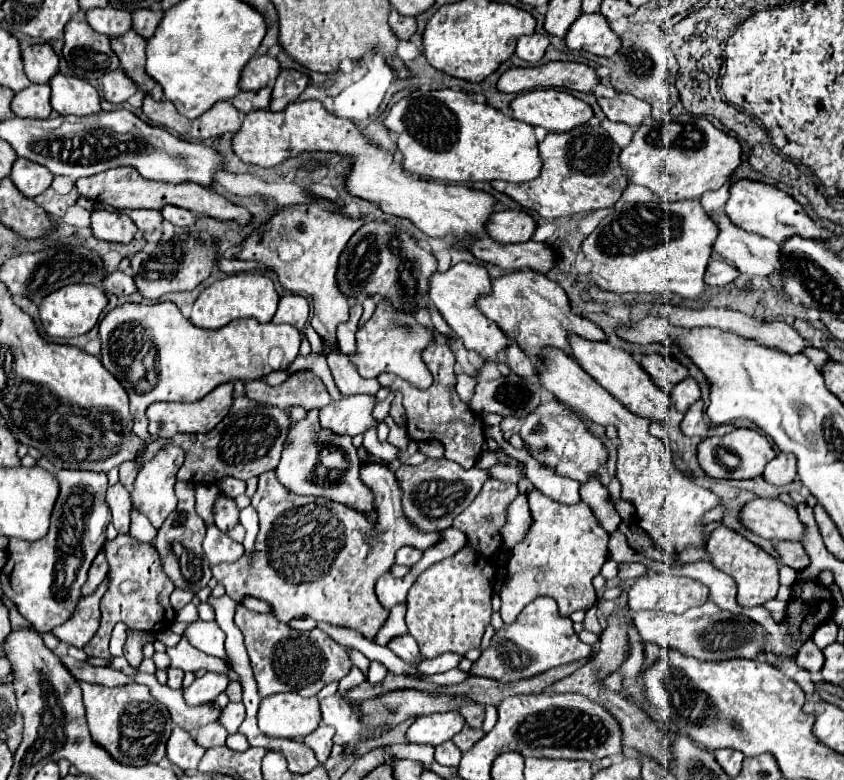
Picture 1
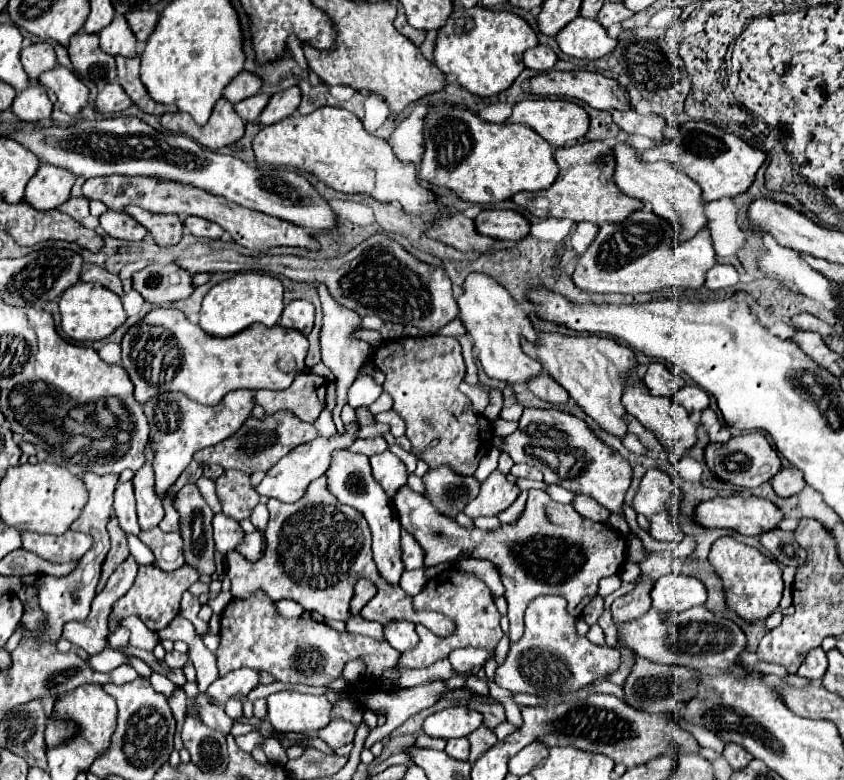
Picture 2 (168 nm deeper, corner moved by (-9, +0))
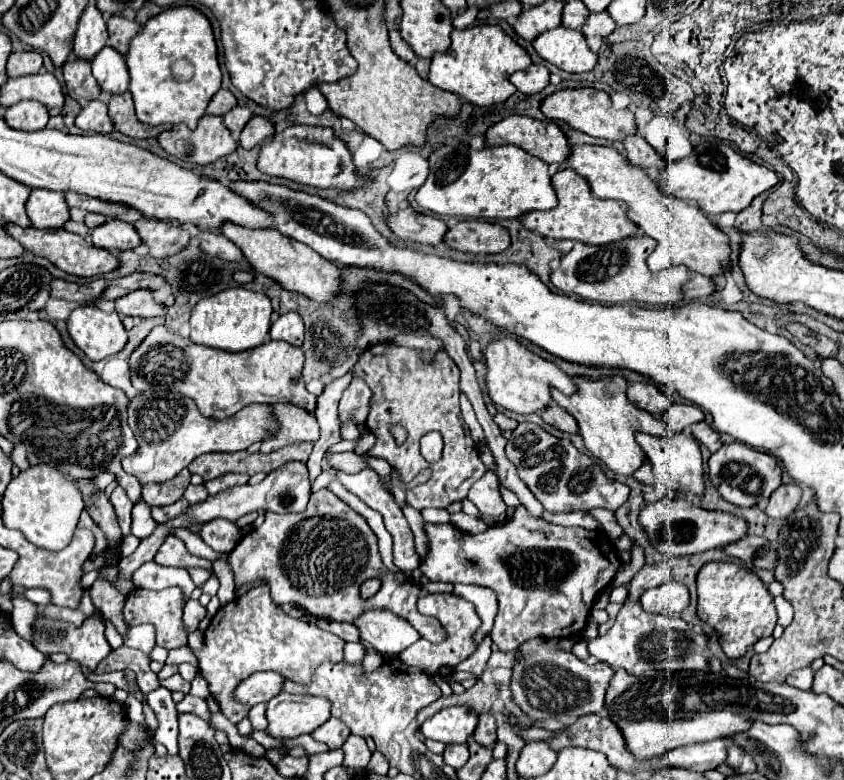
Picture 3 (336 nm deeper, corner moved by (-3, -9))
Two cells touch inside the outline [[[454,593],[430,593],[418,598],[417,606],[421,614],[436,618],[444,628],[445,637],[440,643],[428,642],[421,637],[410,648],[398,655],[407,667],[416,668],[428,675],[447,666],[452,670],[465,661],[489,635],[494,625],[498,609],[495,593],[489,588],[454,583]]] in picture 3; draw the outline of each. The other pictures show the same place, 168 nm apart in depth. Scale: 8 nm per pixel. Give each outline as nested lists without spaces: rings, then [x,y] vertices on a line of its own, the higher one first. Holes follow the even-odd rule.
[[[454,583],[454,593],[471,601],[475,605],[477,615],[481,619],[481,627],[475,631],[474,641],[476,645],[483,642],[483,638],[489,635],[494,625],[494,619],[498,609],[495,593],[489,588],[476,587],[476,585],[466,585]]]
[[[430,593],[418,598],[417,606],[421,614],[436,618],[441,623],[445,637],[440,643],[428,642],[421,637],[410,648],[405,649],[398,655],[398,658],[407,667],[416,668],[428,675],[434,675],[443,666],[452,670],[455,669],[459,663],[465,661],[477,650],[478,646],[475,644],[474,634],[481,627],[481,619],[471,601],[465,600],[456,593]]]

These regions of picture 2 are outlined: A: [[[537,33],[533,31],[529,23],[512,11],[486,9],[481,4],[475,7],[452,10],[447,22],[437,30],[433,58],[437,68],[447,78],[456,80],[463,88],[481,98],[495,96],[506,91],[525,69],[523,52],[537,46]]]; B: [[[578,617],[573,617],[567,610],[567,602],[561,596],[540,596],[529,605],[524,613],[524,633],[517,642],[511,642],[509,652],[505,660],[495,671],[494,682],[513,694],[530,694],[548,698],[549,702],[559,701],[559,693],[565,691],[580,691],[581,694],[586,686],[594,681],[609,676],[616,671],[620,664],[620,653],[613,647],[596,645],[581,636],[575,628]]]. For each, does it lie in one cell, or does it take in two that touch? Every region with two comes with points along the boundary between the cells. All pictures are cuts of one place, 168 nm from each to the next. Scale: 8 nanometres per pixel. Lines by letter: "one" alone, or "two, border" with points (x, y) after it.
A: one
B: one

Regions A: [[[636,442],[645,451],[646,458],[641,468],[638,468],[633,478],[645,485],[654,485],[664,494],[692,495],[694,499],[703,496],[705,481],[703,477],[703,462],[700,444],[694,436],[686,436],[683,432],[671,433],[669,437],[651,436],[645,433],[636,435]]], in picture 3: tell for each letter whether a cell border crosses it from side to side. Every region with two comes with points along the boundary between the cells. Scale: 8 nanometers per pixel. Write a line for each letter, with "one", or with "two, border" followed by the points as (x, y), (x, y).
A: two, border (646, 457), (652, 467), (651, 472), (655, 479), (655, 485)

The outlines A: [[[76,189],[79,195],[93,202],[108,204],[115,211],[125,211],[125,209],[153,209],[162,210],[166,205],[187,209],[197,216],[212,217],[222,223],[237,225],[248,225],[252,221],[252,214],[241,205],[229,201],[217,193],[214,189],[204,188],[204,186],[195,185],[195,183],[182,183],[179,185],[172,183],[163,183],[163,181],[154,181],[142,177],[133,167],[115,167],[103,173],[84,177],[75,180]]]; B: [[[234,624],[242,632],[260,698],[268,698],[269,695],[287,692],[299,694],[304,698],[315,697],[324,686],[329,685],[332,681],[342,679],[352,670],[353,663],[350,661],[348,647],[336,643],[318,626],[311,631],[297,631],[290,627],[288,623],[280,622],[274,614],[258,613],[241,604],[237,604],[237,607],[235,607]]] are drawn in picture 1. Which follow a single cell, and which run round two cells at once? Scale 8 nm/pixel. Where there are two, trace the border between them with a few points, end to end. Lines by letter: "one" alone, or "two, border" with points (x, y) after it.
A: one
B: one

